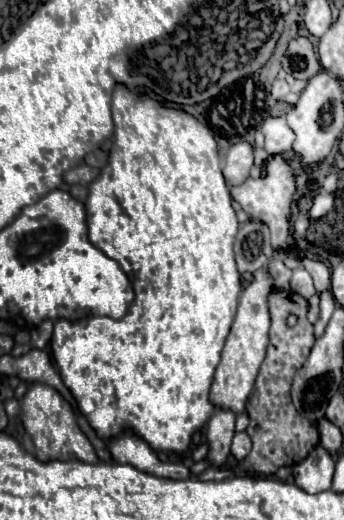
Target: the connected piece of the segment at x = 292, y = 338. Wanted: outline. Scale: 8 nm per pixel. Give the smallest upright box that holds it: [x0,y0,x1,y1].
[242,290,320,476]

